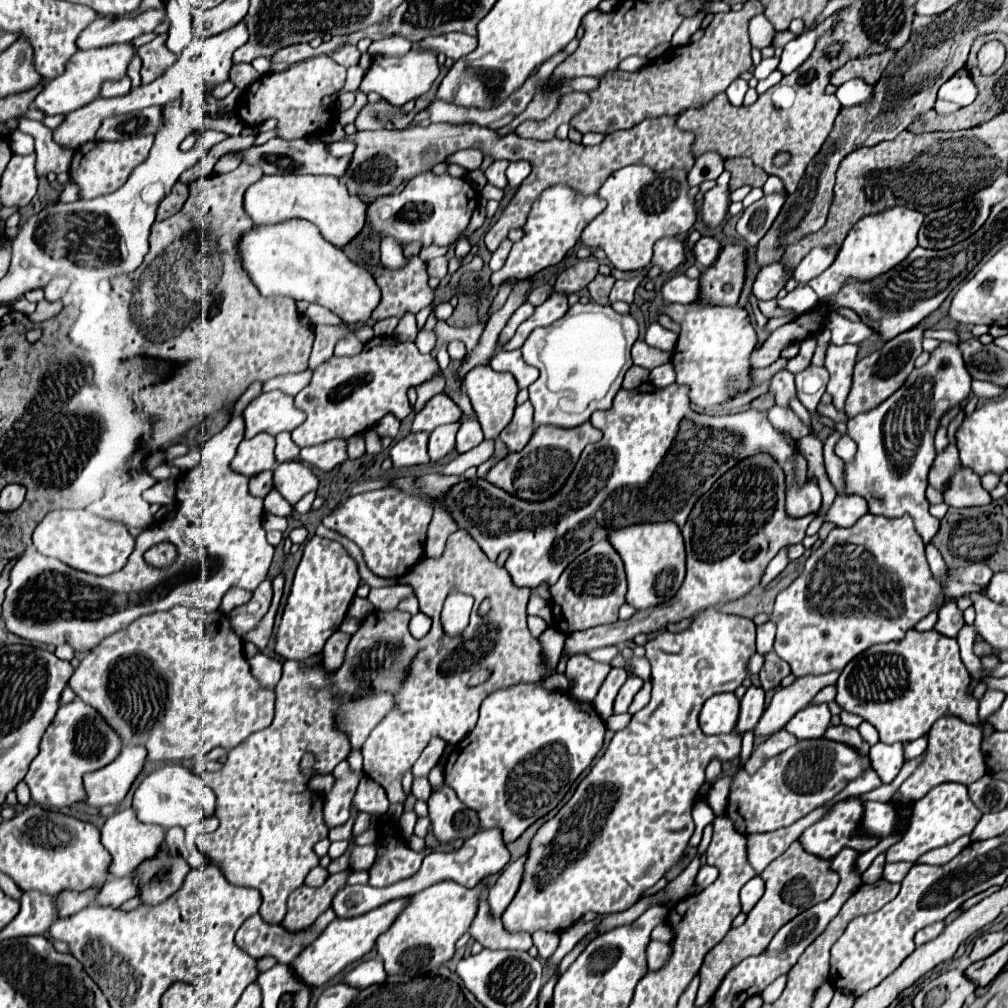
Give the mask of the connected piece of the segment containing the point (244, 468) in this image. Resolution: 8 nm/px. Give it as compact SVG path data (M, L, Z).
M260 434L250 440L242 440L238 452L232 460L232 470L244 476L254 476L264 470L272 470L274 460L274 438L270 434Z

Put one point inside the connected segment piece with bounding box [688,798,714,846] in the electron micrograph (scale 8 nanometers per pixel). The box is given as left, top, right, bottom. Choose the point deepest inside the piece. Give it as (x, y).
(702, 815)

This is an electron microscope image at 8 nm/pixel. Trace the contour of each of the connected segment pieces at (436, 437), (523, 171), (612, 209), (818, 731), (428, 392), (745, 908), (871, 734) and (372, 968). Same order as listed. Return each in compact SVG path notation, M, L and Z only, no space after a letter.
M446 424L436 428L430 438L428 438L428 456L432 462L438 462L440 458L444 458L446 454L450 454L454 450L456 444L456 432L458 432L460 424Z
M520 160L520 162L512 162L506 170L506 178L508 178L508 186L510 188L518 188L522 184L522 180L530 174L530 164Z
M626 166L626 168L620 168L620 170L616 170L606 182L604 182L604 186L598 190L598 196L600 198L604 198L606 202L608 202L608 206L584 228L584 232L582 232L582 242L586 244L586 246L590 246L590 248L602 248L604 252L606 252L606 258L610 260L610 264L616 268L616 270L622 270L622 272L628 272L628 270L640 270L640 268L644 268L650 260L652 260L652 246L654 246L654 242L658 240L658 238L664 238L664 236L678 236L678 234L684 234L684 232L688 232L692 226L694 226L694 222L696 222L696 214L698 214L698 210L696 210L696 206L694 206L694 200L688 196L688 182L686 182L686 170L664 170L662 174L660 172L652 172L650 168L644 168L644 166Z
M826 704L820 706L806 706L800 710L788 724L786 730L794 734L798 740L820 738L830 726L830 710Z
M436 376L432 378L432 380L421 384L418 388L416 388L416 392L417 400L414 405L414 410L415 413L418 413L429 399L442 392L440 391L440 376Z
M760 876L752 878L750 882L746 882L740 890L740 904L742 904L742 912L748 914L752 906L756 906L756 902L762 898L764 894L764 882L760 880Z
M864 722L864 724L858 728L858 732L862 734L862 738L864 738L864 742L866 742L868 746L872 746L874 742L878 742L878 732L876 732L876 728L872 728L872 724Z
M380 958L374 960L364 960L360 964L356 964L346 976L344 976L344 984L364 990L372 984L382 984L386 980L386 972L384 972L384 964Z

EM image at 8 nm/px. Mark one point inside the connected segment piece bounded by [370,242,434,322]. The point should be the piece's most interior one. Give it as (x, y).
(404, 290)

